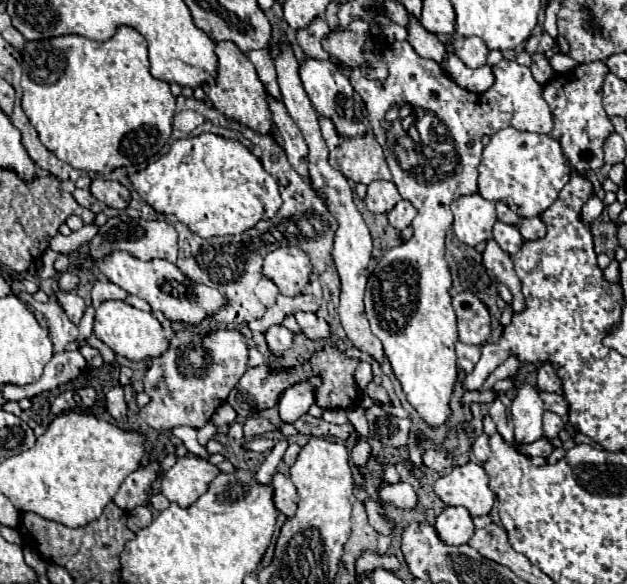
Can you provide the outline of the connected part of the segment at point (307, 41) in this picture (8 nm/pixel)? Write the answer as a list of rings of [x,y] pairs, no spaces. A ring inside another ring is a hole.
[[[316,18],[308,28],[298,30],[298,44],[308,58],[318,58],[318,60],[330,58],[330,54],[322,46],[322,38],[328,32],[330,32],[330,28],[322,18]]]

